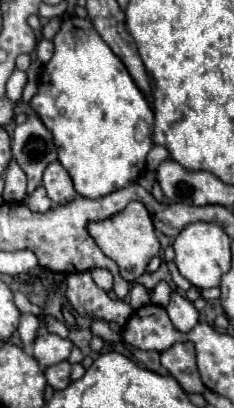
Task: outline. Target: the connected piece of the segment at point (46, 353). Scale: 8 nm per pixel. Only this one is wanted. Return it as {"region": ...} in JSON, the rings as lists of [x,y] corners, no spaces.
{"region":[[[41,330],[39,336],[35,338],[33,342],[33,356],[37,358],[39,366],[41,368],[47,368],[51,364],[57,364],[57,362],[63,362],[69,358],[69,352],[73,348],[73,344],[67,340],[67,338],[59,338],[57,334],[53,332],[47,332],[47,330]]]}

